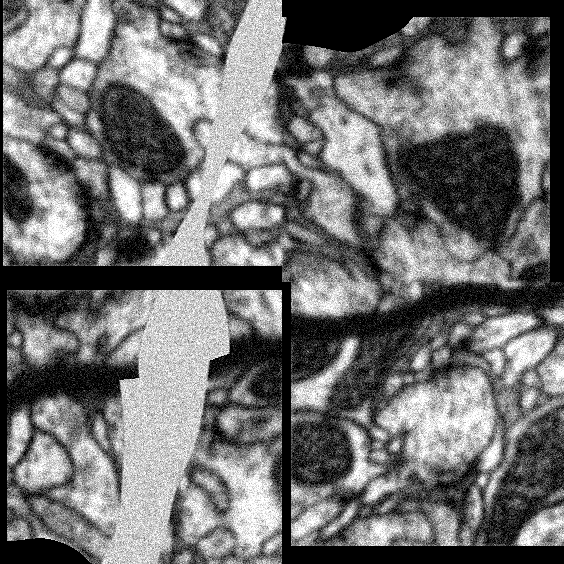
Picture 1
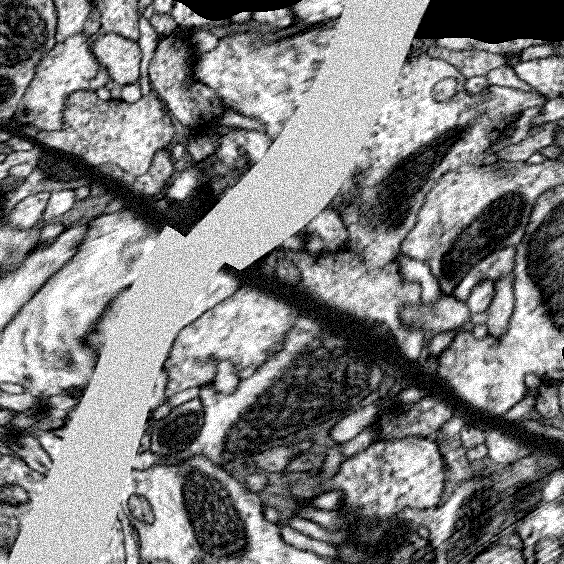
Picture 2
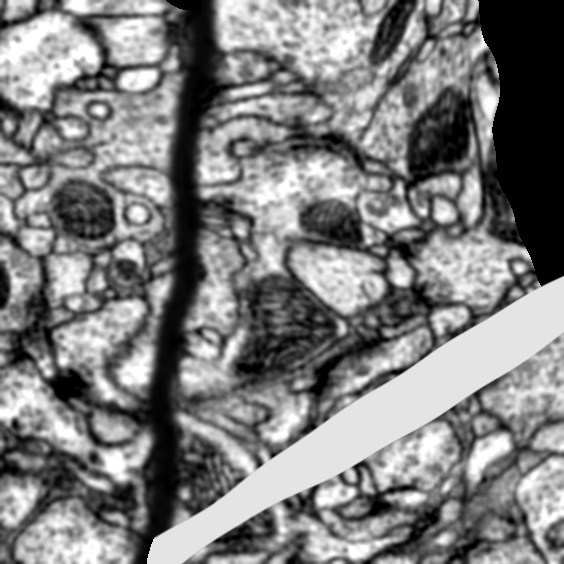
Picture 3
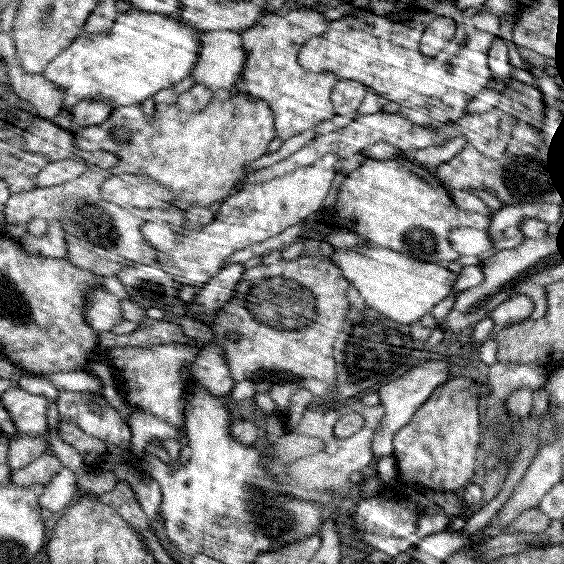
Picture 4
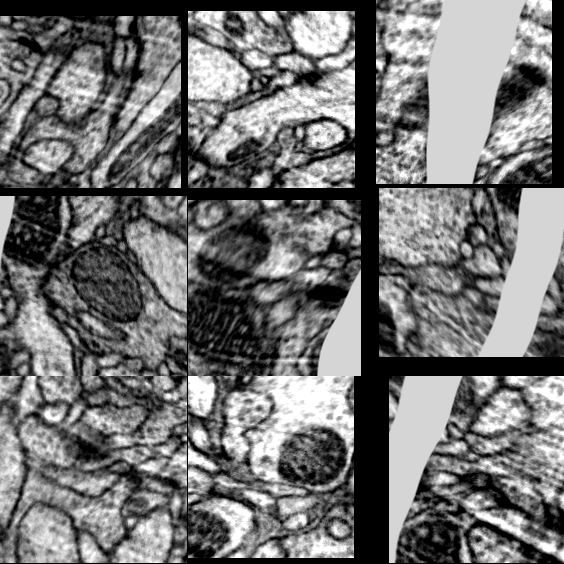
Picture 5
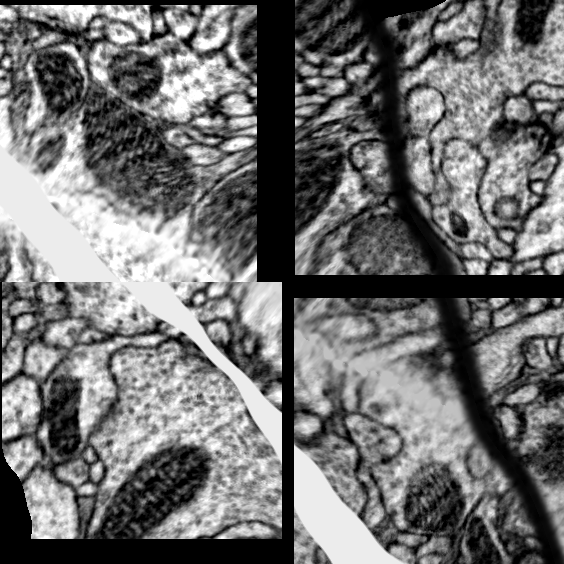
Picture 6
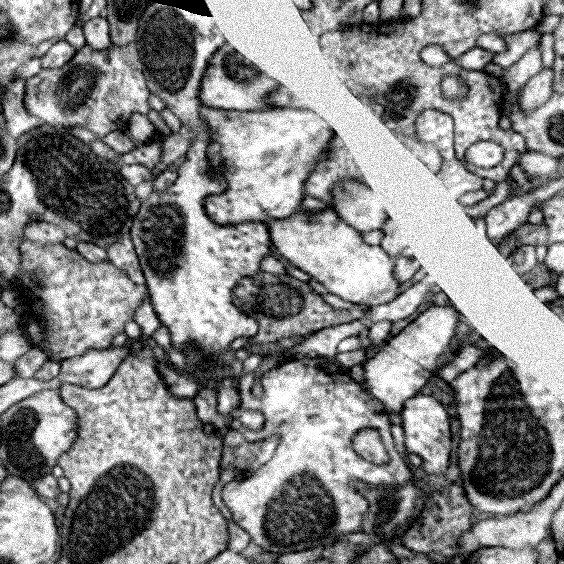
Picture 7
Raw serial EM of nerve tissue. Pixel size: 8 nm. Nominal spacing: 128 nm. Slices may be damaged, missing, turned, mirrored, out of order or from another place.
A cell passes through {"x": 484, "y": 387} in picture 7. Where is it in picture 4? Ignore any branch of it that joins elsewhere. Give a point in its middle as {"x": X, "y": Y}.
{"x": 545, "y": 337}

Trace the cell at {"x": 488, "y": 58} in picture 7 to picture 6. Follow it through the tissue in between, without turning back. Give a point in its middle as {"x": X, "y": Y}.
{"x": 517, "y": 110}

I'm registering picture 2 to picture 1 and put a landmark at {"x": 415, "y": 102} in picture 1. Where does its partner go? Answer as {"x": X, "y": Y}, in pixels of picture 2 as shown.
{"x": 296, "y": 98}

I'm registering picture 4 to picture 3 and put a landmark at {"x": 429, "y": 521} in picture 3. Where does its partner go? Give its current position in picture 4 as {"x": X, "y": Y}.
{"x": 464, "y": 516}

